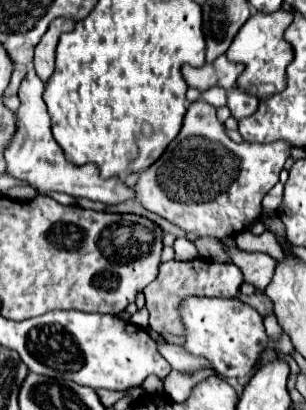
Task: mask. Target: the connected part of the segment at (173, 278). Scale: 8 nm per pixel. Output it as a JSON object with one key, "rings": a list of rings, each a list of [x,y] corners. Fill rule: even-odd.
{"rings":[[[192,259],[192,261],[168,261],[160,263],[156,279],[146,285],[144,297],[146,297],[146,309],[150,313],[150,329],[158,333],[182,333],[180,317],[178,317],[178,303],[188,295],[204,295],[204,297],[234,297],[238,293],[238,287],[242,283],[242,273],[234,263],[214,263],[204,259]]]}

